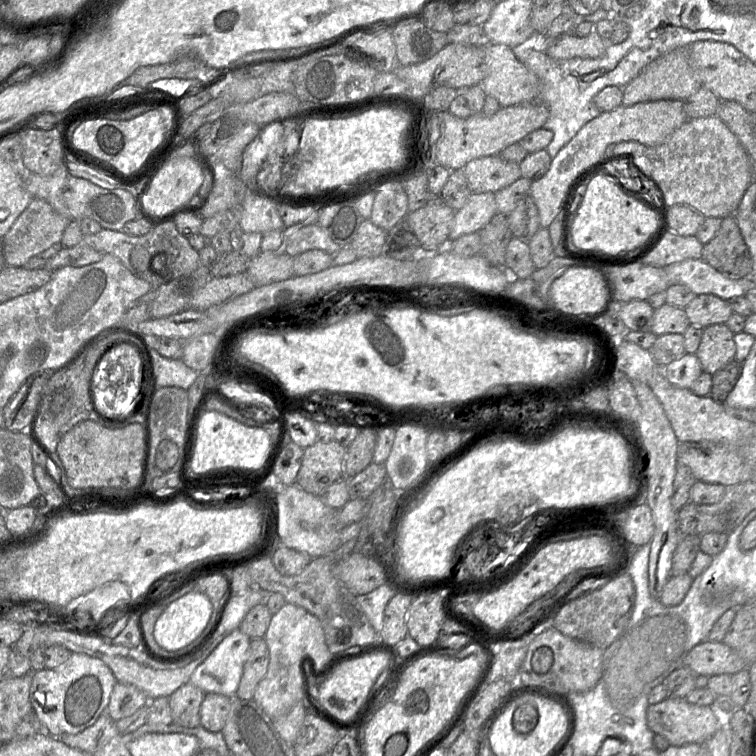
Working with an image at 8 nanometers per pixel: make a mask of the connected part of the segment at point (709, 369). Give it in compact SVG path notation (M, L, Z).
M714 324L703 329L695 355L703 372L713 375L735 360L735 353L734 333L725 324Z

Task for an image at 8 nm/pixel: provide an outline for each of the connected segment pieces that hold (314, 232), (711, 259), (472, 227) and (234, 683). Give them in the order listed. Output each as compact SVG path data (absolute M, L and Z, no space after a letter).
M318 223L296 224L283 230L283 252L292 257L314 249L332 254L341 248Z
M734 216L722 219L715 236L703 246L701 258L728 278L749 277L752 259Z
M472 193L466 204L455 211L449 239L478 232L495 214L497 205L495 193Z
M240 629L232 631L195 669L189 682L205 693L235 697L250 641Z

